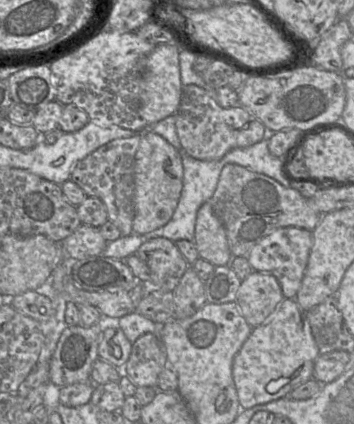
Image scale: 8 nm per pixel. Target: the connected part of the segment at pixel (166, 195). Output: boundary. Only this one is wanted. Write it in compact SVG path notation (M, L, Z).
M146 129L142 132L136 132L136 133L141 133L141 141L136 151L135 160L134 160L134 218L132 223L132 230L133 230L133 233L135 234L147 234L149 232L152 232L164 226L172 218L174 211L178 205L182 187L183 187L184 168L183 168L182 159L179 152L165 138L163 138L162 136L153 132L150 129Z

